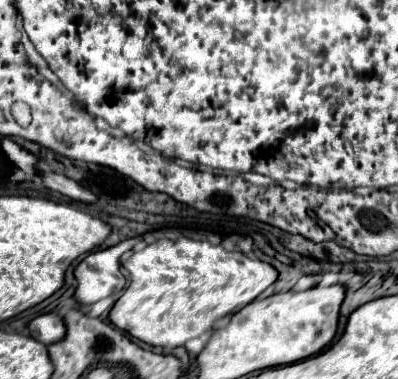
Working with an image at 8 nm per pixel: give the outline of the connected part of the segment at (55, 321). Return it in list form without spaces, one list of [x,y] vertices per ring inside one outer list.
[[[55,312],[41,314],[29,322],[29,332],[41,344],[53,344],[65,336],[65,322]]]

